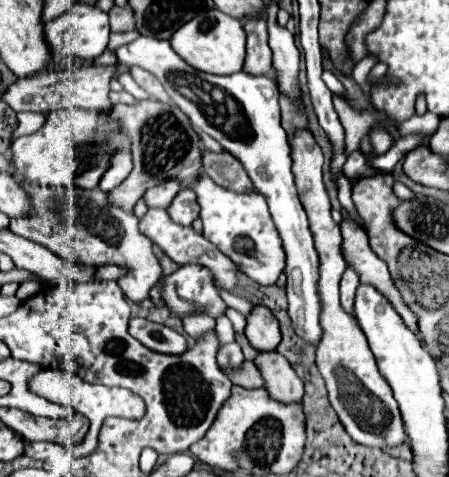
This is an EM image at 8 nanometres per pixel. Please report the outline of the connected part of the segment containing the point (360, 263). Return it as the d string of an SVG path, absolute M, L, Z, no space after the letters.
M341 222L343 232L343 258L353 268L363 284L373 284L393 304L395 312L405 320L407 328L417 332L417 316L403 304L401 294L393 286L387 264L371 250L365 230L355 222Z

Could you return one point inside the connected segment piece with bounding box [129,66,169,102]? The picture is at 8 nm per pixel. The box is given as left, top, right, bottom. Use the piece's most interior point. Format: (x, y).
(146, 80)

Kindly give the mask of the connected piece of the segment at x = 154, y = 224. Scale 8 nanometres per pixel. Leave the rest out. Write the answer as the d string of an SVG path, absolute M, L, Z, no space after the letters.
M161 208L147 210L147 214L139 220L139 232L145 234L153 244L157 244L175 264L179 264L179 266L185 266L185 264L201 264L201 266L209 268L213 272L213 280L215 280L215 284L217 284L219 290L233 292L239 286L237 266L223 252L219 252L207 238L203 238L199 232L195 232L193 228L173 224L165 210L161 210Z

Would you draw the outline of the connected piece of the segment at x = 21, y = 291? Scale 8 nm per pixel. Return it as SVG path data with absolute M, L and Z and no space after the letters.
M25 280L25 282L21 282L19 284L19 288L17 288L17 298L19 300L27 300L29 296L33 296L33 294L37 294L39 290L41 290L43 286L37 282L37 280Z

